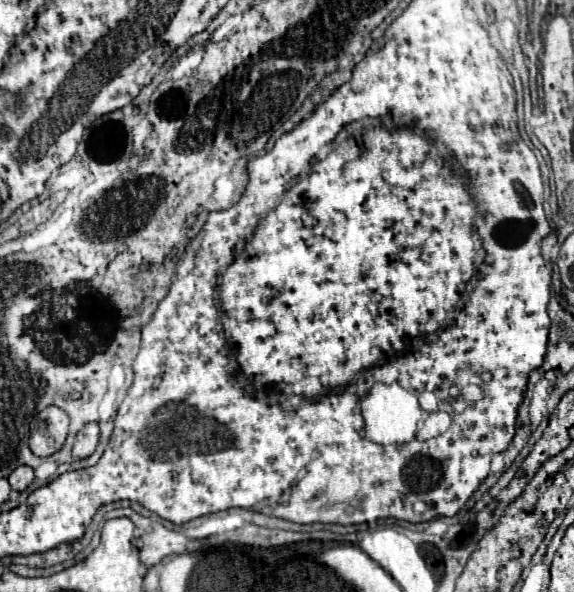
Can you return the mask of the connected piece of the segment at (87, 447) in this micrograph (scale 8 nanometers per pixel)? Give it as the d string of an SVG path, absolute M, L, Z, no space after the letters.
M88 423L88 425L76 435L74 449L72 449L74 459L86 459L86 457L90 457L90 455L96 451L98 439L100 439L100 427L98 427L98 423Z

